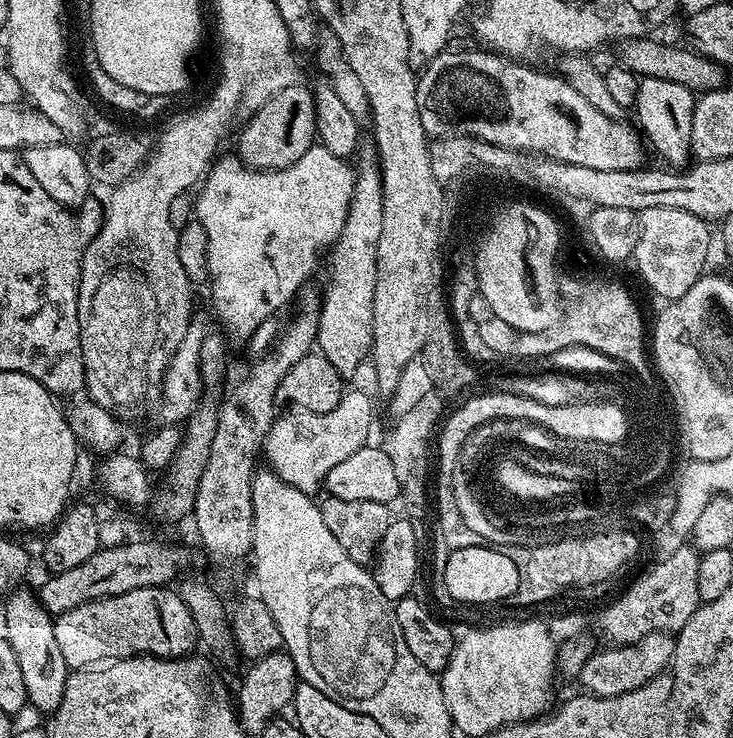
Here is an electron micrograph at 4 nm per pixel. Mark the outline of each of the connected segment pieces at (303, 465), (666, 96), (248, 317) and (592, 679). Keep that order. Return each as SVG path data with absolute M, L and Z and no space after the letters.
M345 391L338 406L329 413L310 413L299 410L288 410L288 413L277 415L276 421L268 432L264 442L263 455L268 455L271 471L277 472L288 484L309 494L316 494L324 488L324 479L338 466L338 462L350 458L354 450L365 447L369 443L368 431L372 428L372 400L364 392Z
M646 76L641 79L638 86L638 98L634 105L634 113L636 112L637 120L635 120L635 123L638 125L643 139L651 147L652 144L656 147L661 158L665 160L661 161L669 169L683 169L693 159L690 125L694 122L696 101L697 97L689 88L678 86L678 82L668 82L666 78L650 78Z
M319 142L313 143L312 148L298 158L298 162L269 172L248 167L239 155L223 156L208 169L195 193L194 220L206 232L208 279L212 286L212 304L220 319L219 327L233 341L248 342L262 322L273 319L279 308L293 303L300 289L311 281L308 279L320 255L323 252L325 255L342 234L354 194L356 173L345 157L332 154Z
M655 632L633 644L604 647L593 652L590 658L586 658L578 684L584 687L581 689L585 693L594 696L617 696L646 686L646 682L650 682L667 668L676 653L676 636L671 632Z

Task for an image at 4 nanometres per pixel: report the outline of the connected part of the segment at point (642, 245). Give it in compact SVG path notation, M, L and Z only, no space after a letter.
M650 206L650 210L642 210L640 213L640 229L638 230L638 246L634 250L634 254L632 255L632 260L634 261L634 265L636 264L636 268L640 271L640 276L644 279L644 284L649 288L650 291L653 292L656 296L661 296L661 301L667 302L670 300L677 300L678 298L682 298L682 294L686 294L686 290L690 290L690 286L694 286L694 282L698 282L701 276L705 275L706 269L704 268L708 264L708 251L712 248L712 236L714 240L714 232L710 229L709 221L703 220L702 218L698 218L694 214L690 214L686 210L674 210L671 206Z

